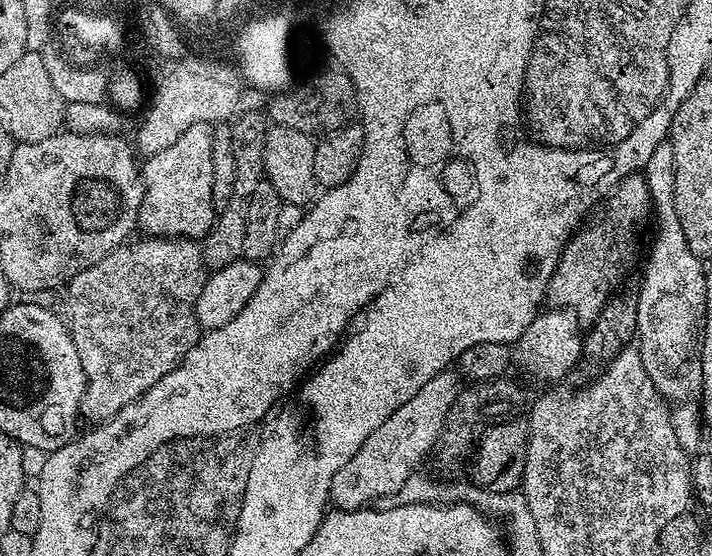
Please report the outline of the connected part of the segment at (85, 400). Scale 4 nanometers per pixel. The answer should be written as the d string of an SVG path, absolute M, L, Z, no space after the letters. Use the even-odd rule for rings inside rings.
M187 238L143 239L121 244L106 254L102 262L94 262L94 266L82 270L82 274L66 285L66 320L88 379L80 403L80 416L93 420L91 423L96 426L118 414L118 410L130 406L130 402L146 394L150 386L166 378L166 374L180 364L180 359L200 341L202 335L202 327L194 313L210 272L204 262L201 245Z

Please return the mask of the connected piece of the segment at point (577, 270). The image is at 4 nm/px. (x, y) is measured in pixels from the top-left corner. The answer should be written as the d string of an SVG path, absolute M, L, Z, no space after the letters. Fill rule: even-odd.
M643 175L627 176L605 200L600 201L595 211L569 238L548 283L547 303L572 312L581 325L591 325L598 318L602 306L606 306L606 302L623 285L620 283L627 278L636 260L639 228L647 220L649 223L651 212L650 190Z

